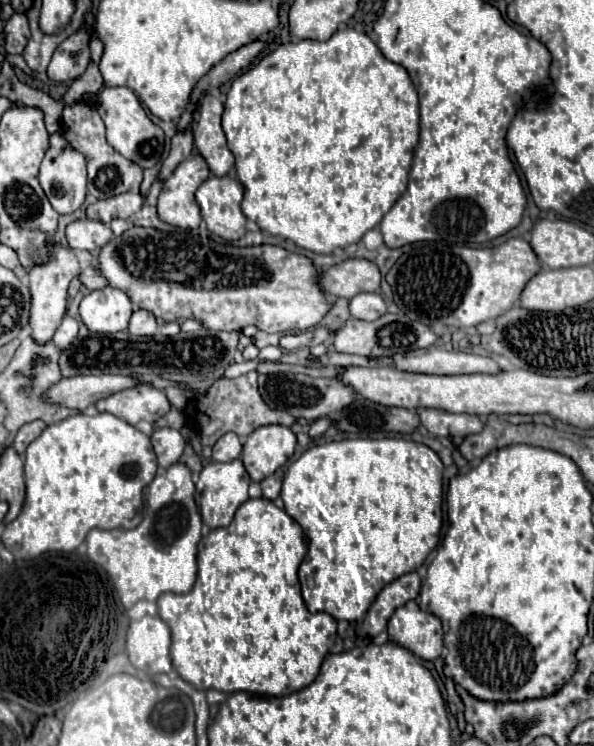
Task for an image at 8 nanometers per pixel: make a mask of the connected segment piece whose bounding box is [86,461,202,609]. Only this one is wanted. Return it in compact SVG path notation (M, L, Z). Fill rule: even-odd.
M174 463L162 473L154 477L154 481L146 487L146 505L144 505L144 519L136 529L92 529L86 537L88 543L88 557L98 563L114 581L114 587L120 595L120 601L126 609L134 603L146 599L156 601L162 593L188 593L196 581L196 545L200 541L202 519L198 515L198 507L194 503L194 483L188 465Z

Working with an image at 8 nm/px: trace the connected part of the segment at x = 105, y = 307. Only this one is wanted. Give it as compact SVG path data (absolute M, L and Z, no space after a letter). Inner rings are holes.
M114 287L88 293L80 303L82 323L92 333L116 333L128 327L132 301L126 293Z

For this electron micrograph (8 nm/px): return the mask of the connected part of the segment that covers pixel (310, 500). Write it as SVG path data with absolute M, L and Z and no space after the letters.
M388 437L386 439L344 439L344 441L314 445L314 447L306 449L300 455L300 459L296 459L286 469L280 497L284 501L286 513L300 523L300 527L306 531L306 537L308 537L308 553L306 553L304 561L300 563L298 577L300 577L300 585L302 585L302 597L306 601L306 607L312 613L324 611L324 613L332 615L334 619L344 619L344 621L349 622L362 621L366 611L368 611L368 607L372 605L372 601L376 599L376 595L380 593L380 589L386 583L398 579L404 573L410 573L410 571L418 569L424 563L428 553L440 541L440 527L442 527L442 471L444 471L444 465L442 465L440 457L432 449L428 449L426 445L404 441L404 439L388 439Z

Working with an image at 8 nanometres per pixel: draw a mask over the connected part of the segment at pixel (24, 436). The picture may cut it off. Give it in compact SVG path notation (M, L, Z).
M32 421L30 425L22 425L22 429L18 431L16 439L14 439L14 449L18 455L24 455L26 447L46 429L46 423L44 421Z

